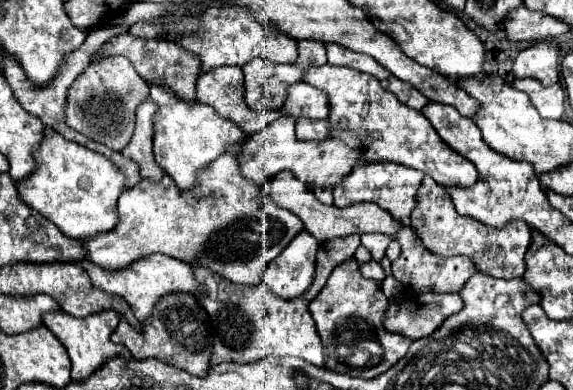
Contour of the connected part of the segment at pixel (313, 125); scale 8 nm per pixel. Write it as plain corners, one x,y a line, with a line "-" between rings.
298,118
295,126
295,133
299,140
324,140
326,134
330,132
330,130
324,130
324,128
328,128
328,120

